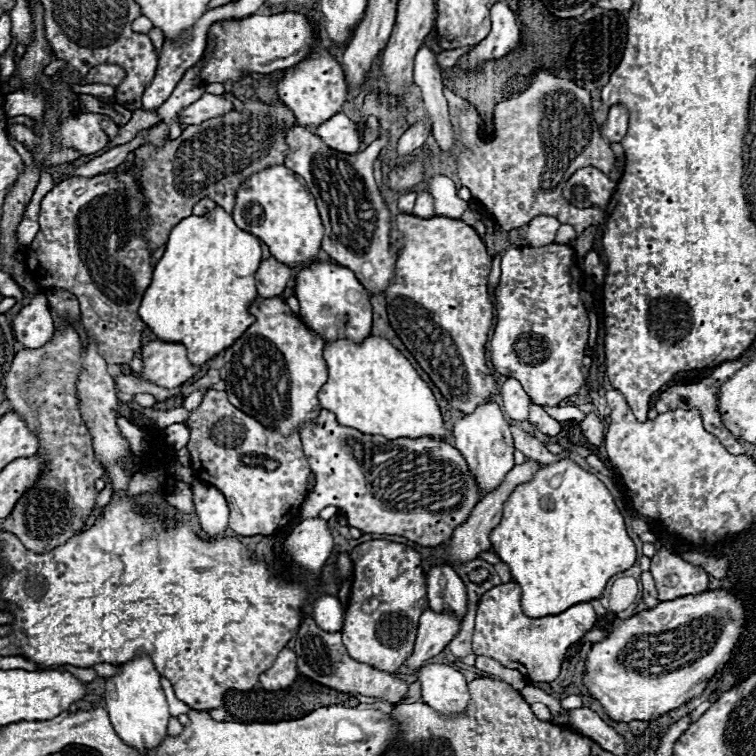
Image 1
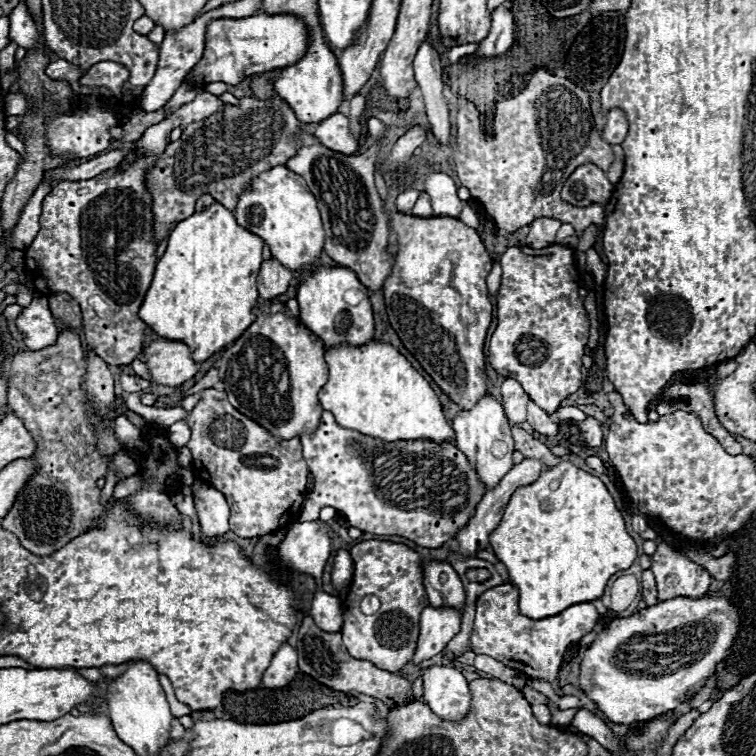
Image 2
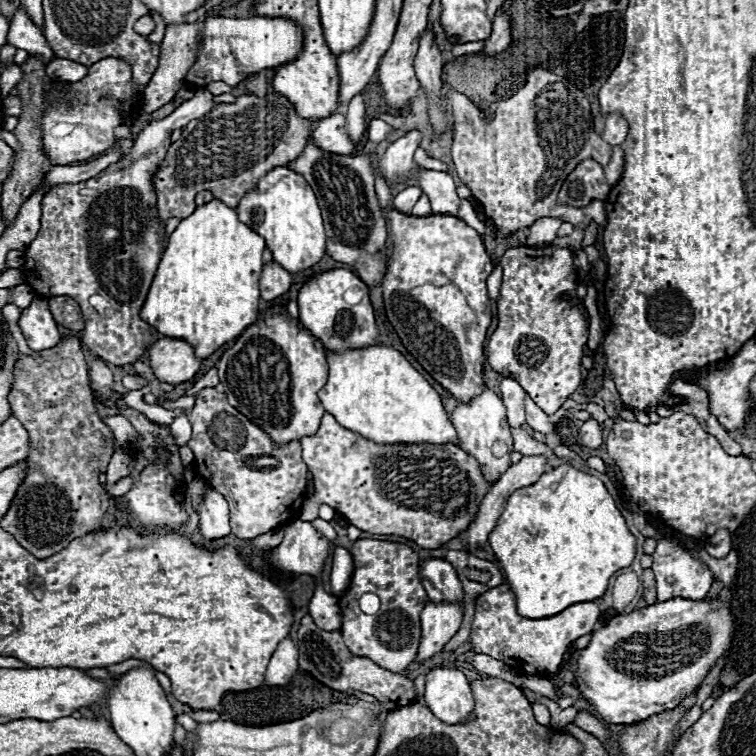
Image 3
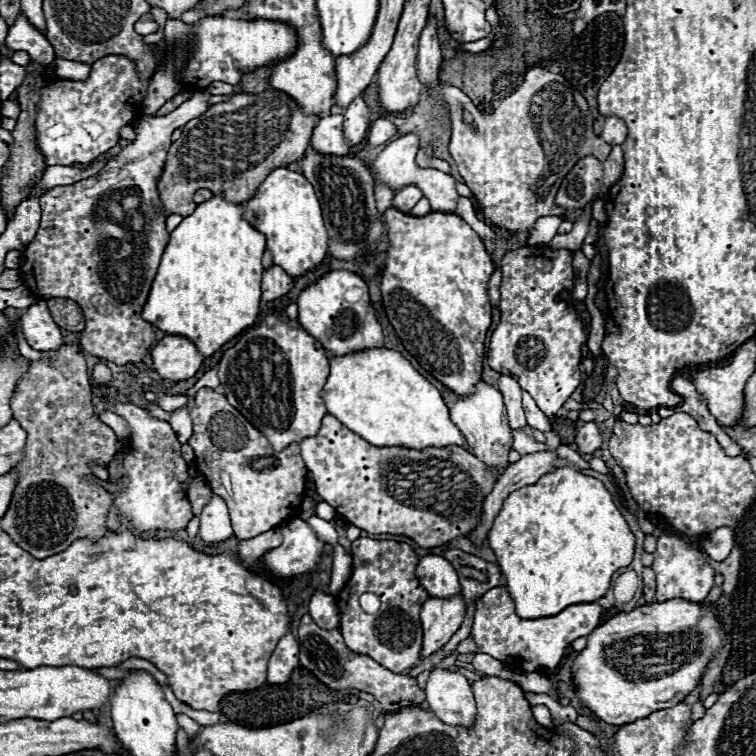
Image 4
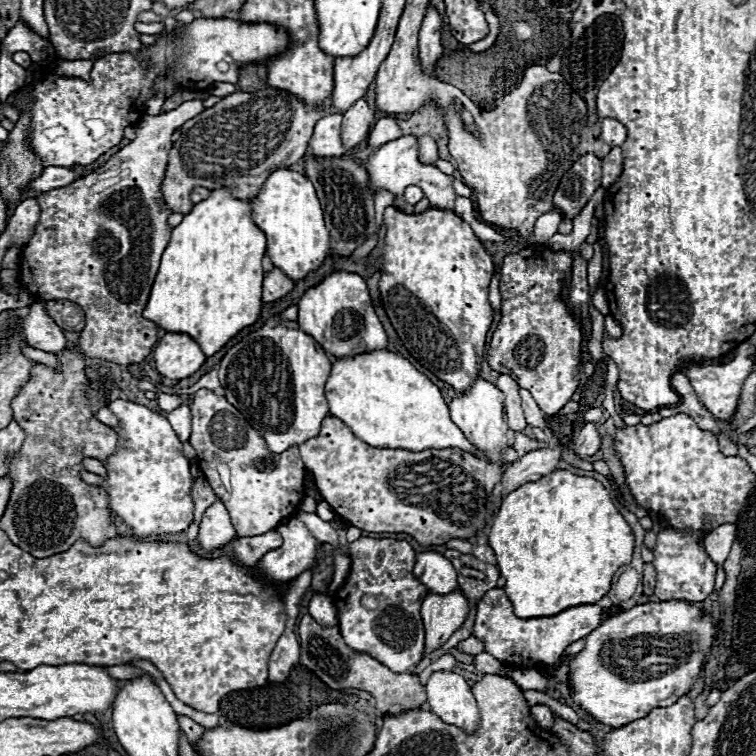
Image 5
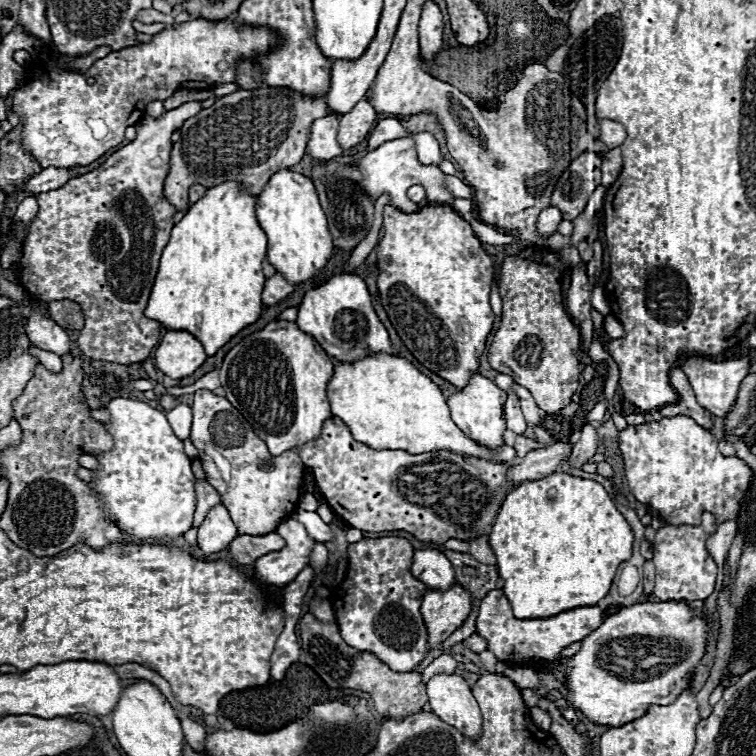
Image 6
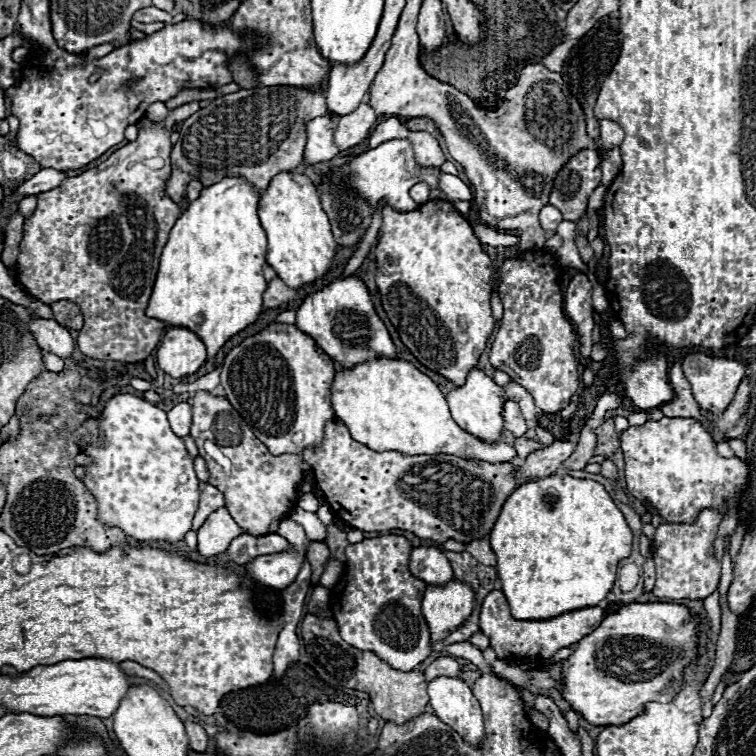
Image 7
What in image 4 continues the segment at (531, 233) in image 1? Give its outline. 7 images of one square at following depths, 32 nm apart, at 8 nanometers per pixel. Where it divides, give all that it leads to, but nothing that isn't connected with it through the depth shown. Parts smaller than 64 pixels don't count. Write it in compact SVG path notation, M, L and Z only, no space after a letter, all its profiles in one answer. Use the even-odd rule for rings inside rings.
M542 216L542 218L538 218L536 224L530 230L528 246L548 246L548 242L556 236L560 224L562 224L562 218L558 218L558 216Z

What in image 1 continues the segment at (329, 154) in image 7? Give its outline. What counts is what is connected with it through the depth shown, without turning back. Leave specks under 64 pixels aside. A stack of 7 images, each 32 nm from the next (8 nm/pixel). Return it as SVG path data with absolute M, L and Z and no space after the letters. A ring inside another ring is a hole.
M336 114L324 124L316 128L316 134L334 150L354 154L360 150L360 132L358 126L346 116L346 114Z

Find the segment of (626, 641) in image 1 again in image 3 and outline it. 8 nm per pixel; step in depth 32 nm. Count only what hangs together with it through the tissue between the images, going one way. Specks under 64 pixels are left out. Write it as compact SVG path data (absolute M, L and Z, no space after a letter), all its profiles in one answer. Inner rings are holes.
M672 598L634 610L628 616L614 616L602 630L594 632L592 642L578 658L578 690L596 708L604 722L634 724L646 720L654 714L676 708L686 696L696 692L714 662L726 654L734 632L736 616L732 608L718 598Z

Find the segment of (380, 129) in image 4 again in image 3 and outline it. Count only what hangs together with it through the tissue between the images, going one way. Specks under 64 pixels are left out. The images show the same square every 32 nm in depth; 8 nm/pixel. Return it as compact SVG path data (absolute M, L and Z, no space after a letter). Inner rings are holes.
M372 118L370 122L368 122L368 138L372 140L372 142L382 142L382 140L386 140L386 136L392 132L392 126L390 124L386 124L384 120L380 120L380 118Z

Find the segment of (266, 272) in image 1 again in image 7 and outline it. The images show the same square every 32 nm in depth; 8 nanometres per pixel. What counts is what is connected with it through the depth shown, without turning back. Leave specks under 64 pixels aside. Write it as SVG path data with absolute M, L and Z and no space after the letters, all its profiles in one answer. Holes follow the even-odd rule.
M278 276L268 282L268 288L263 294L264 308L281 308L283 305L288 308L284 310L297 310L304 298L298 298L296 290L290 290Z

